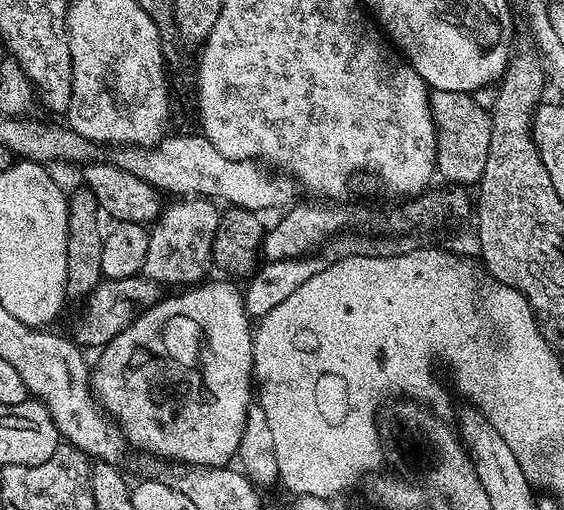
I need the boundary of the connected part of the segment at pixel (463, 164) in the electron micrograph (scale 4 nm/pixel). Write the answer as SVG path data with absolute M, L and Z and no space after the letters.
M431 91L431 116L435 121L435 166L438 178L448 179L451 185L478 184L485 173L485 161L489 161L489 137L491 136L491 112L477 105L472 97L453 97L450 91Z

